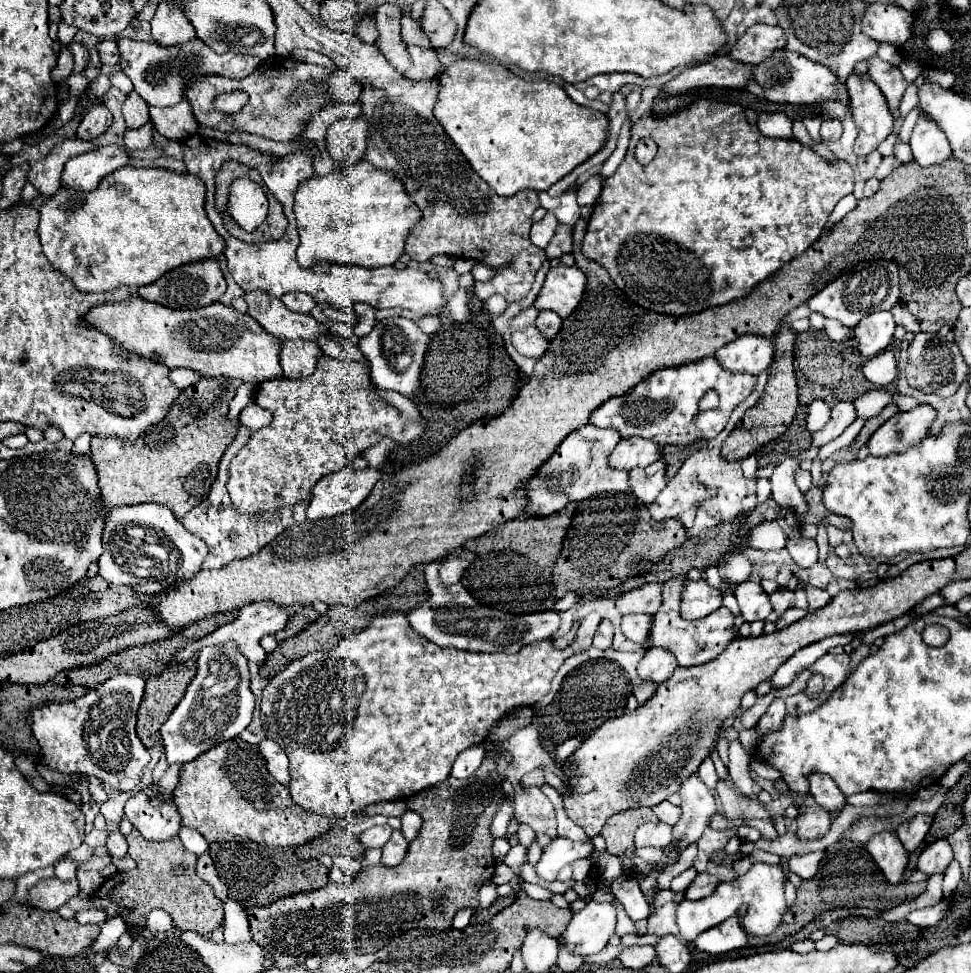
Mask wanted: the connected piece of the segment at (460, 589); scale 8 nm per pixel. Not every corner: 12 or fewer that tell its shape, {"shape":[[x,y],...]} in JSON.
{"shape":[[425,567],[429,599],[409,623],[439,647],[517,653],[553,637],[557,611],[479,605]]}

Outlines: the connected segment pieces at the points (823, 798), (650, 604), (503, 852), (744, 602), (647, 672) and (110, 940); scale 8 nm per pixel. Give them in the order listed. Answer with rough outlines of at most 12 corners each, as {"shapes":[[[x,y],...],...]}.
{"shapes":[[[829,775],[809,777],[811,797],[827,811],[847,807]],[[647,583],[615,599],[621,615],[653,615],[661,583]],[[505,838],[493,841],[492,852],[496,864],[503,862],[510,845]],[[759,583],[735,589],[741,617],[765,621],[773,611]],[[647,649],[637,665],[641,679],[659,685],[677,661],[663,649]],[[121,915],[107,919],[101,925],[91,951],[115,945],[125,931],[127,923]]]}

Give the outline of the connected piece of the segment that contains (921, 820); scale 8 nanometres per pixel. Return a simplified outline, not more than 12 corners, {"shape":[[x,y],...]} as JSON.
{"shape":[[915,815],[897,827],[909,853],[923,843],[933,819]]}

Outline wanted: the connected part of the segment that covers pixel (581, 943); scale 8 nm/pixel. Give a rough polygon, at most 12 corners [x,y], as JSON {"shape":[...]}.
{"shape":[[587,903],[557,937],[573,955],[599,953],[615,933],[611,903]]}

